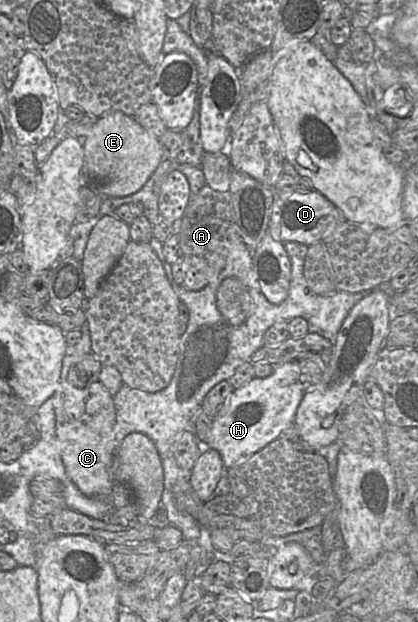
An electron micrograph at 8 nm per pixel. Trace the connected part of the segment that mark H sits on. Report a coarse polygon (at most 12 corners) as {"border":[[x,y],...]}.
{"border":[[297,361],[233,391],[206,443],[226,469],[294,423]]}

